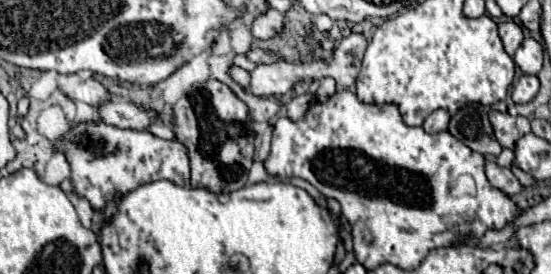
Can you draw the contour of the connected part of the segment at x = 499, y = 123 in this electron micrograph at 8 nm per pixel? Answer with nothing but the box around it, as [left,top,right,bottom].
[490,112,520,148]

